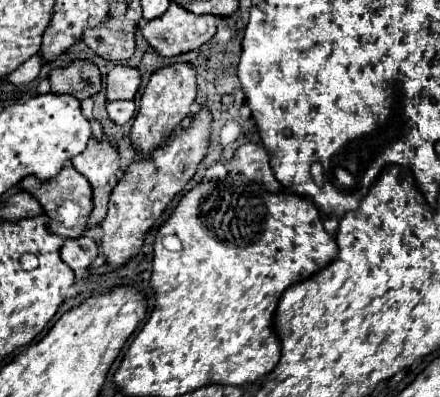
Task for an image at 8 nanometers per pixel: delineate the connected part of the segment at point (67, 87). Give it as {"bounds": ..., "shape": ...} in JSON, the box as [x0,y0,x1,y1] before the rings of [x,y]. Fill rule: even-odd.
{"bounds":[49,59,101,99],"shape":[[[75,59],[67,67],[53,69],[49,73],[51,93],[69,93],[77,99],[85,99],[95,95],[101,89],[101,73],[99,67],[91,61]]]}

